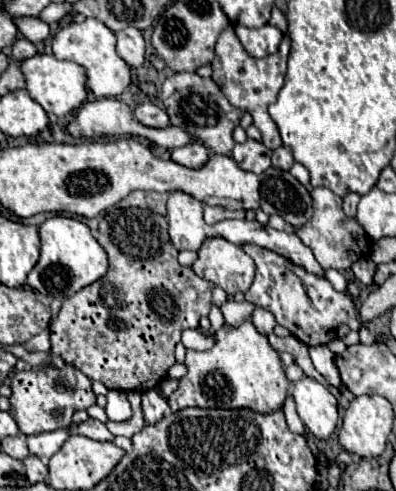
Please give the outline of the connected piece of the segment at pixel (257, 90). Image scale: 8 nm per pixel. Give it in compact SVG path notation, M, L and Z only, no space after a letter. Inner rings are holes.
M230 26L228 30L224 30L220 34L220 38L216 42L216 56L210 62L210 66L212 66L212 80L222 88L222 92L230 100L230 104L234 104L236 108L240 108L242 112L250 112L250 116L254 120L254 126L262 132L262 142L270 150L282 146L278 128L276 128L274 120L268 114L268 106L272 102L276 102L276 96L278 96L280 88L284 86L288 50L290 50L290 36L284 34L282 44L280 44L280 50L276 54L266 56L262 60L252 58L250 54L246 54L246 50L242 48L240 40L234 34L234 28Z

